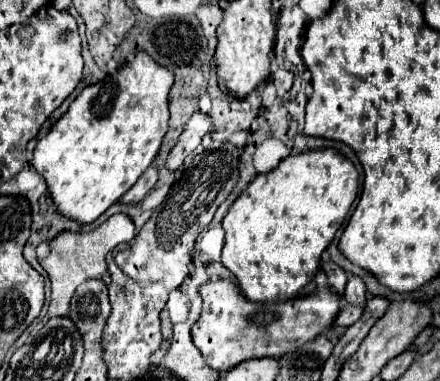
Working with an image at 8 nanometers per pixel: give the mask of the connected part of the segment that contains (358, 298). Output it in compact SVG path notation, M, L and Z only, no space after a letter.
M349 276L347 288L345 288L345 300L353 302L353 304L363 304L365 298L365 284L361 284L361 280L357 280L357 276Z

